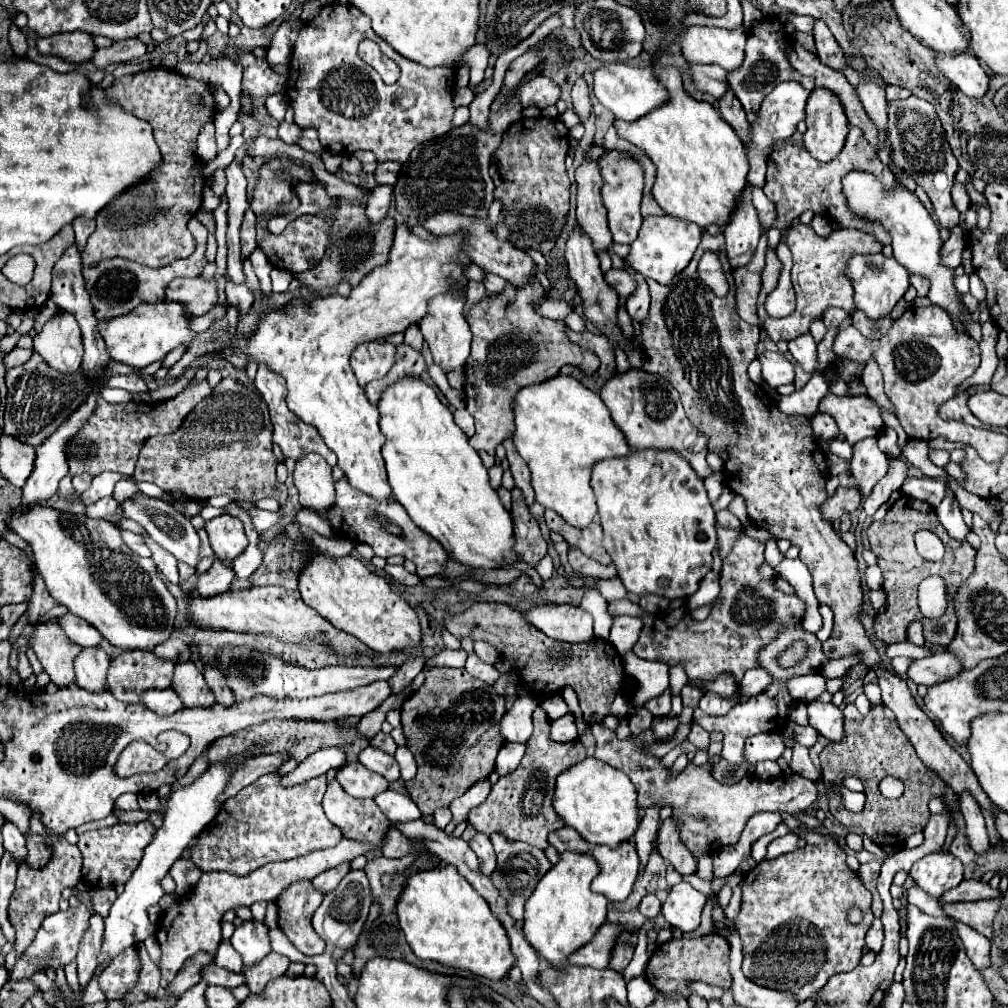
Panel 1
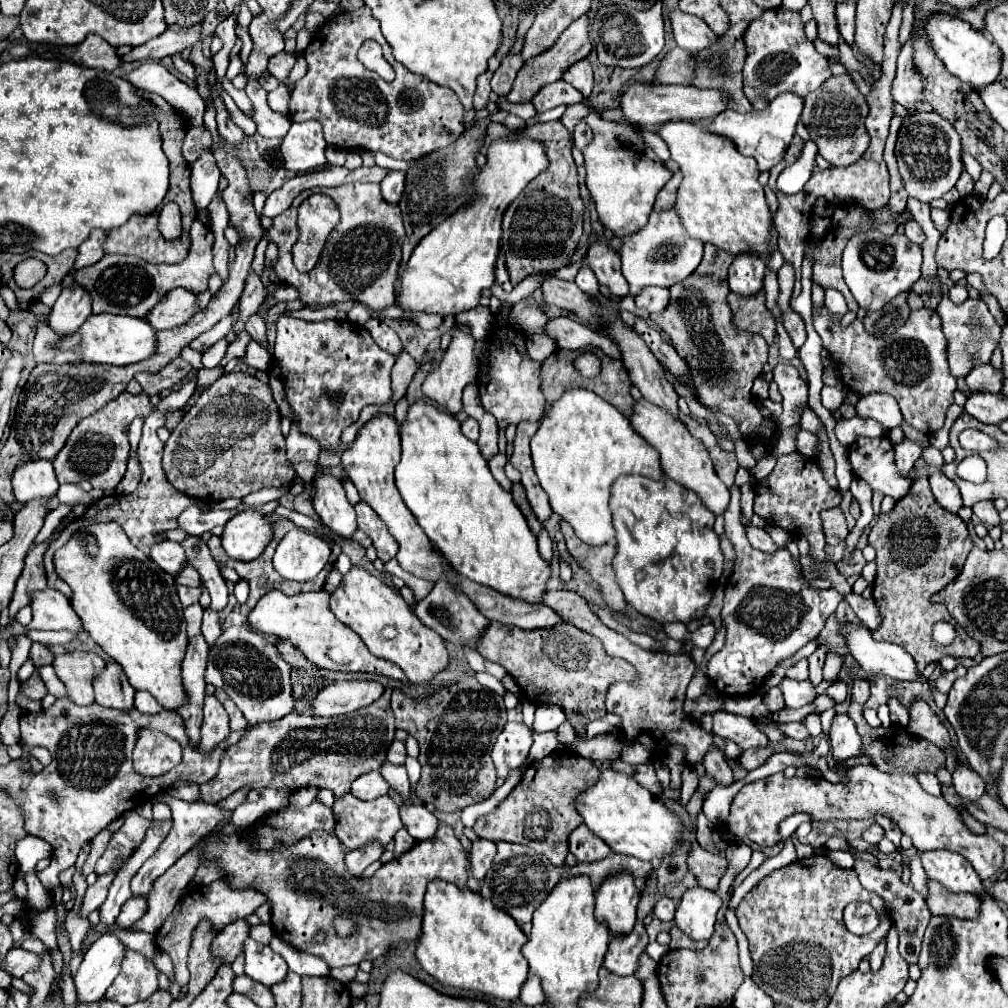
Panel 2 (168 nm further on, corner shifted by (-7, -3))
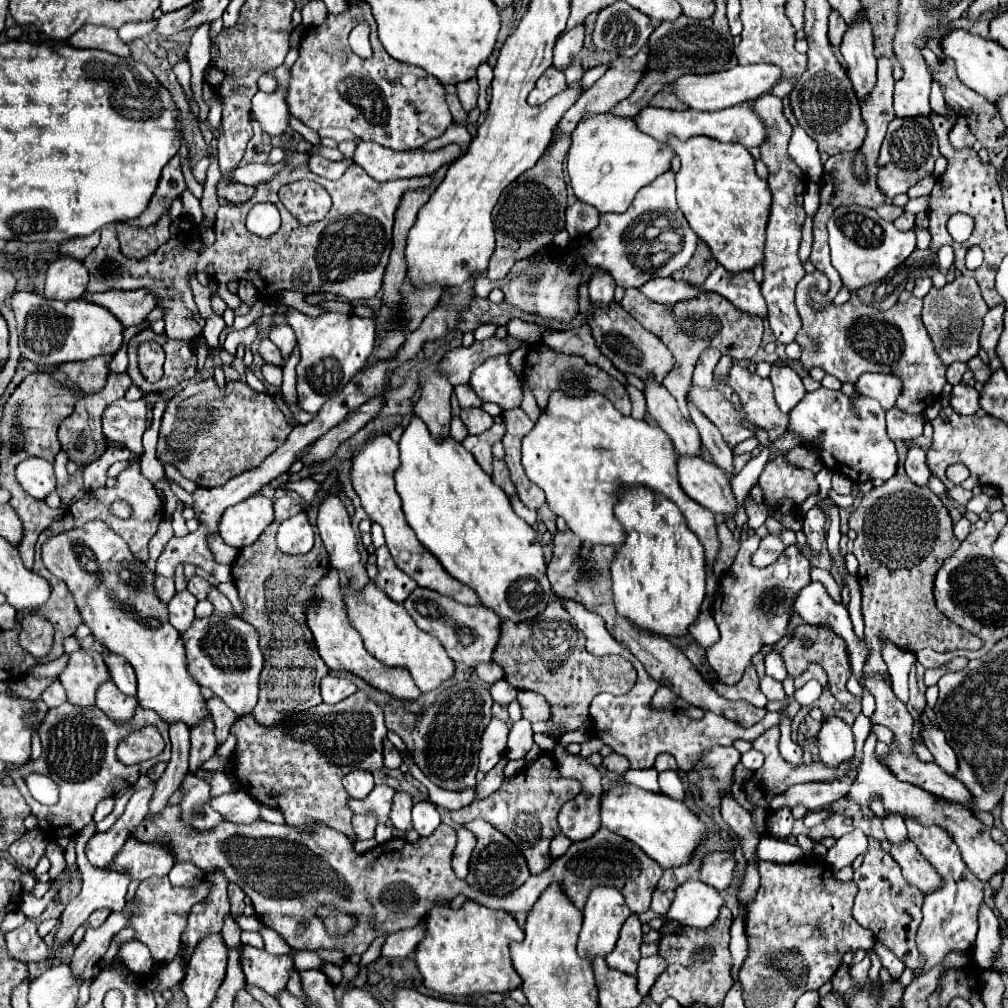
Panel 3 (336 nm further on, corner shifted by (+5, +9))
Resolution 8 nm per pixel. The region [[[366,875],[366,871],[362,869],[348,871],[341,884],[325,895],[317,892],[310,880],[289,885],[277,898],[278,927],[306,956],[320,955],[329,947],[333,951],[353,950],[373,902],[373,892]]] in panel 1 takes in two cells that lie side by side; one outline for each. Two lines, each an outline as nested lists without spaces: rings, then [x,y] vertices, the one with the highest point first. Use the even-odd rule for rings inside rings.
[[[362,869],[348,871],[341,884],[325,894],[322,903],[314,912],[312,927],[321,936],[321,940],[325,940],[325,949],[331,947],[333,951],[347,951],[355,948],[373,902],[373,892],[366,875],[366,871]]]
[[[301,880],[277,898],[278,927],[290,942],[306,956],[325,951],[325,940],[312,927],[312,918],[322,903],[324,894],[313,888],[310,880]]]

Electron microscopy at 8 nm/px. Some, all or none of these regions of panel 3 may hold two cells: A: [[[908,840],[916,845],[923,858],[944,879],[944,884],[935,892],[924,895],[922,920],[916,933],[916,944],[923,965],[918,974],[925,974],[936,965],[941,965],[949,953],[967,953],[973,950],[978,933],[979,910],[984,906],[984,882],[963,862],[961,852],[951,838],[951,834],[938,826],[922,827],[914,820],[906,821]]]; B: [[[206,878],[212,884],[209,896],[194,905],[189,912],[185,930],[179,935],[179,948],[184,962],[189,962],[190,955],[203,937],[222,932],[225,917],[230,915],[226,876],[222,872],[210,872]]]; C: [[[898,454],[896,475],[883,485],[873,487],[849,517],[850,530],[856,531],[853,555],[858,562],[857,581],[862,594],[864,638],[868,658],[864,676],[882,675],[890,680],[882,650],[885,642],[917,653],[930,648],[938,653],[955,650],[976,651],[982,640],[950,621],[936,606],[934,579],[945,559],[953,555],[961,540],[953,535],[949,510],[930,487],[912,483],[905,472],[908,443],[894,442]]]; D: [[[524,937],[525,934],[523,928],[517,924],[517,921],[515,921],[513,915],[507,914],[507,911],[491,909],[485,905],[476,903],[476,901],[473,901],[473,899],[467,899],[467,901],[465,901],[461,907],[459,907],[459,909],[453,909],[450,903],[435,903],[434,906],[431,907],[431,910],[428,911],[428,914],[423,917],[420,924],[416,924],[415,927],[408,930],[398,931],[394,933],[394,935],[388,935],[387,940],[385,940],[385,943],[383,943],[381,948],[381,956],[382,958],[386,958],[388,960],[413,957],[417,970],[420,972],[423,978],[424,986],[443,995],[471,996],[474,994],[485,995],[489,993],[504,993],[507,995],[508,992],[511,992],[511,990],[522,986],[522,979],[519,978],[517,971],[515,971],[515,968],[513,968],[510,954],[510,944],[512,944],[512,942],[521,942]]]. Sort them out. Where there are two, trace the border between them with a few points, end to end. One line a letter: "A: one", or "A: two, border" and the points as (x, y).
A: one
B: one
C: one
D: two, border (420, 923), (423, 925), (425, 932), (414, 948), (413, 956)

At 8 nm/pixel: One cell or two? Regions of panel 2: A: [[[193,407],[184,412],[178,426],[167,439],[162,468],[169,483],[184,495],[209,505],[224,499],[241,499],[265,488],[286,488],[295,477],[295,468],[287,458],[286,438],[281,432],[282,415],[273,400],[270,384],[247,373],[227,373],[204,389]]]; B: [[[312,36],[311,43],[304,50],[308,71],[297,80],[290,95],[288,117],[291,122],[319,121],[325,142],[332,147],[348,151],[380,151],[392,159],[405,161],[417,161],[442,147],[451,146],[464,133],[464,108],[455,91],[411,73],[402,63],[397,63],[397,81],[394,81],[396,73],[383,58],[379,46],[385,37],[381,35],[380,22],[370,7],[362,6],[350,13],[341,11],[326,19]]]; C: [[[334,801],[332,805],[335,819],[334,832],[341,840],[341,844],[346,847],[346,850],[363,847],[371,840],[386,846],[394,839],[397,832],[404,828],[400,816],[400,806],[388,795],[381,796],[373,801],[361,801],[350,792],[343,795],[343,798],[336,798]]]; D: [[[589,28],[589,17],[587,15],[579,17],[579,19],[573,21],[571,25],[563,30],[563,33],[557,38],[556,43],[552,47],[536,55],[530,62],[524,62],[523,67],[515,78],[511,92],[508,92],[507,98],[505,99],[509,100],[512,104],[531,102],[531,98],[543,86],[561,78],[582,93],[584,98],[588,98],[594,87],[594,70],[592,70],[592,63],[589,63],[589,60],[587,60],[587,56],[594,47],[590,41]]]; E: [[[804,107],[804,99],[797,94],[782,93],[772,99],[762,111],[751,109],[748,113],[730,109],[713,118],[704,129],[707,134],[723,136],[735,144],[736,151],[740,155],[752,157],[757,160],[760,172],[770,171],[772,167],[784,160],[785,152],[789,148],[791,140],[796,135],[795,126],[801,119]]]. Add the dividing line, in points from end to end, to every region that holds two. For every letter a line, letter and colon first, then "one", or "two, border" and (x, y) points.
A: one
B: two, border (379, 44), (374, 39), (365, 40), (358, 48), (357, 58), (385, 80), (393, 80)
C: one
D: two, border (586, 58), (573, 62), (562, 73), (562, 78)
E: one

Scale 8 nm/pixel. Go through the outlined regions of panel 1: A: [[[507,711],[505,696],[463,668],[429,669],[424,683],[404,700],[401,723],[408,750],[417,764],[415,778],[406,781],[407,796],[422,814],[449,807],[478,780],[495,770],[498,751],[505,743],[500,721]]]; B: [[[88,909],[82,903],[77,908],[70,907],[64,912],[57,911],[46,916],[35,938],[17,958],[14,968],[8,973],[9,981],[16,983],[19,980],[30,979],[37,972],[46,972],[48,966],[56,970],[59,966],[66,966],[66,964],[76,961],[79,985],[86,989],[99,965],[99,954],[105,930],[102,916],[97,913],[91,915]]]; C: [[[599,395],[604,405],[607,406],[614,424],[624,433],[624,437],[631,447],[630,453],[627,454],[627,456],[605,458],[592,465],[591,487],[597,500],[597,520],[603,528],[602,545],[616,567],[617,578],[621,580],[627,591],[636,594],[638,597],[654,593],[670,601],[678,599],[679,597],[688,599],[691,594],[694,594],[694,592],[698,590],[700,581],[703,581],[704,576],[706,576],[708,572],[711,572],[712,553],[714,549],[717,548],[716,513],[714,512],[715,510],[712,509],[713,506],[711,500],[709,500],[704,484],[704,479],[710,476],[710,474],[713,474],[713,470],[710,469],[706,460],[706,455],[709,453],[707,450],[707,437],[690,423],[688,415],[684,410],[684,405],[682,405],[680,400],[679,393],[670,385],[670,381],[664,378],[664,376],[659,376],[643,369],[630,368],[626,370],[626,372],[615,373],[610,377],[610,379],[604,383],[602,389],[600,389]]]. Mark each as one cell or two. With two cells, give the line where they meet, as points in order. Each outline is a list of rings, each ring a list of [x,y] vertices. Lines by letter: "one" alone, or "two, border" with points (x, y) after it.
A: one
B: two, border (91, 915), (88, 920), (88, 928), (82, 936), (75, 955), (75, 960)
C: two, border (631, 448), (654, 447), (675, 449), (703, 479)

